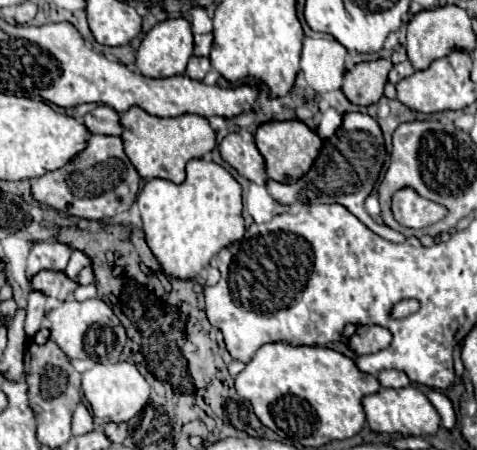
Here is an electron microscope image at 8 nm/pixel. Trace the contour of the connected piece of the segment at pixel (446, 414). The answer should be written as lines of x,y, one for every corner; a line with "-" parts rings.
434,389
428,393
428,399
430,399
430,403
436,407
438,415
442,417
442,425
444,425
448,431
452,431
452,429
456,427
456,411
454,411
452,401
450,401
442,391
434,391

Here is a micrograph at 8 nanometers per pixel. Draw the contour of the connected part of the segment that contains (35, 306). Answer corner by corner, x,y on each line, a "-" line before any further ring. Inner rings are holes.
30,291
30,295
28,295
28,307
26,307
26,323
24,323
24,331
26,331
28,337
34,337
34,333
42,327
44,301
46,301
46,297
42,293

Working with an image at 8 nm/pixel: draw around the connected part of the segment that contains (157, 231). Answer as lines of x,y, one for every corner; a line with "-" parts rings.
205,158
190,159
186,181
180,185
168,179
146,181
136,203
142,215
146,243
162,263
162,269
172,277
194,277
222,247
244,235
240,183
222,165

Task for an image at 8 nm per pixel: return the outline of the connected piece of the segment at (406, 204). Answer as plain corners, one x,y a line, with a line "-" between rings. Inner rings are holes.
402,187
392,197
392,215
400,225
420,229
444,219
448,209
440,203
420,197
412,187

